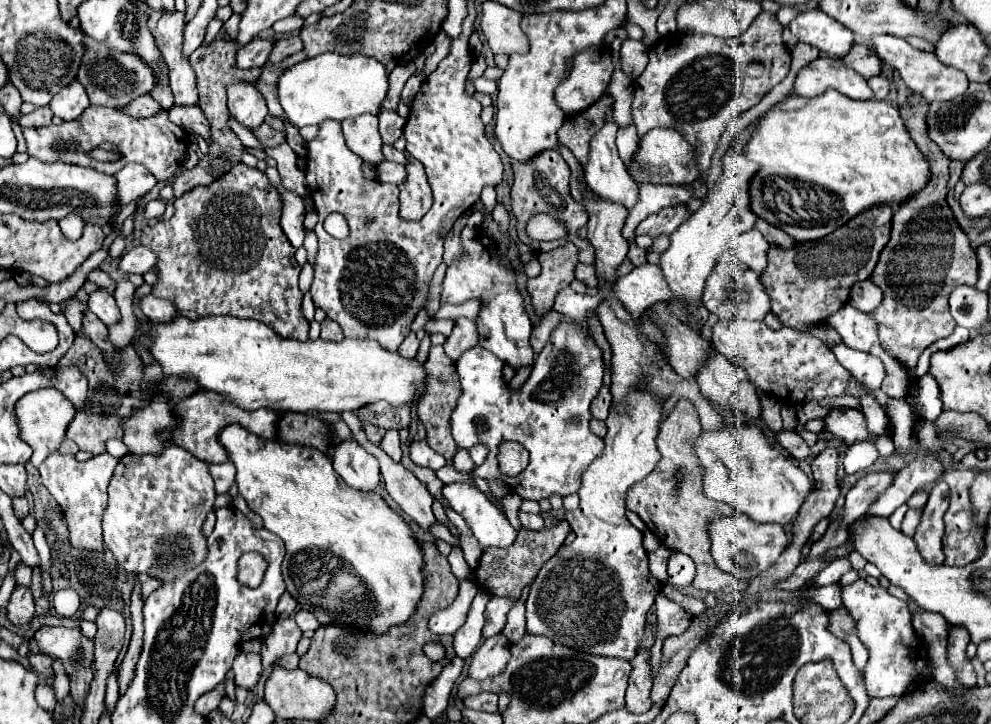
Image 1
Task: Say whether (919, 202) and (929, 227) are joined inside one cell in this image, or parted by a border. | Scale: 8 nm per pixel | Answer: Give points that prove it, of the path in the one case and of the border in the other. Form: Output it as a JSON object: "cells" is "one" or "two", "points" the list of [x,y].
{"cells":"one","points":[[921,216]]}

